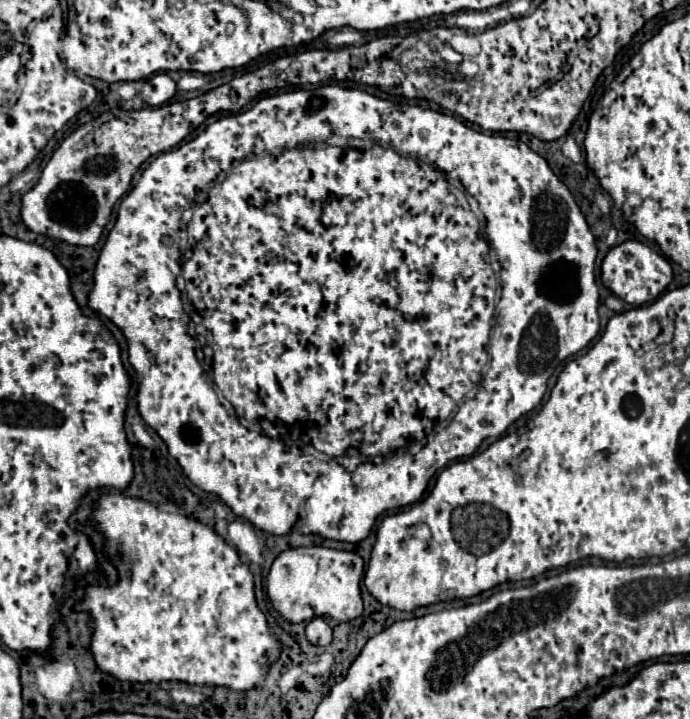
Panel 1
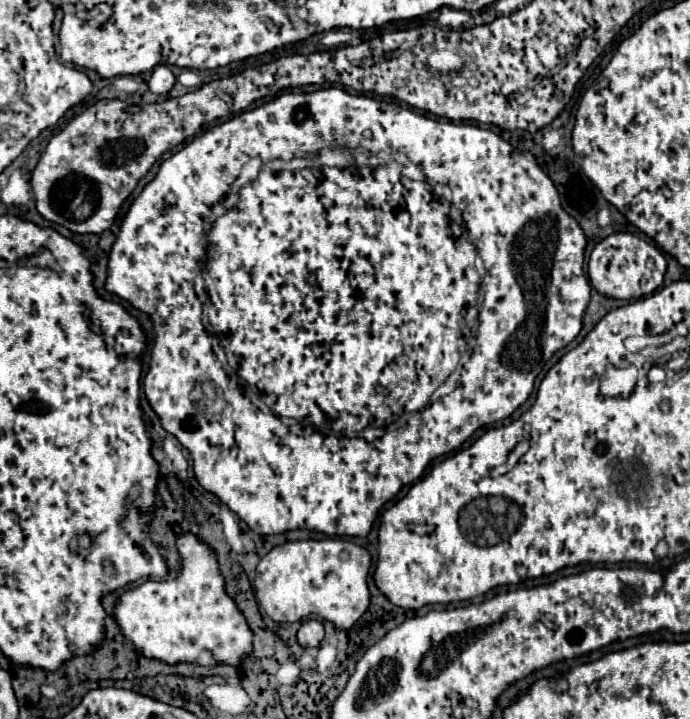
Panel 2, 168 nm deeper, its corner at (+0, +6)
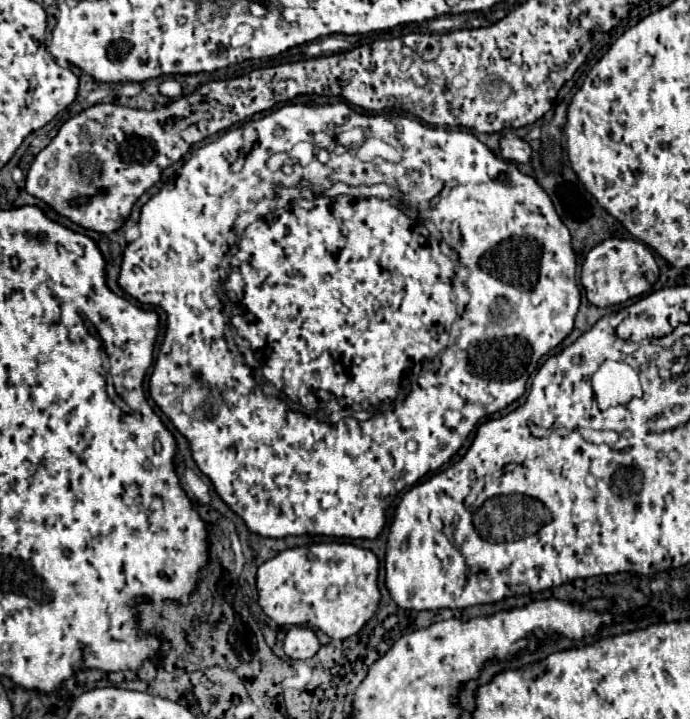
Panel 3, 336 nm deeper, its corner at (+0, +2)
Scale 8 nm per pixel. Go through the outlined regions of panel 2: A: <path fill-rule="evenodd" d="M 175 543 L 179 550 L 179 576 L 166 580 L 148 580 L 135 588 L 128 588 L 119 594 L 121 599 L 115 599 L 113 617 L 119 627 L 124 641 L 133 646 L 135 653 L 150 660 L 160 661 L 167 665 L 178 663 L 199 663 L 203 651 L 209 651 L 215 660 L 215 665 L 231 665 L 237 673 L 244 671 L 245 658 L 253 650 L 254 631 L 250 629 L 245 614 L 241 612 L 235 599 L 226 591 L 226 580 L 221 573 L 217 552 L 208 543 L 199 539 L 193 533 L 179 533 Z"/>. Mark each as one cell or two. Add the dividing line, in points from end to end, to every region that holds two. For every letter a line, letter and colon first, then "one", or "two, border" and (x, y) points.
A: one

